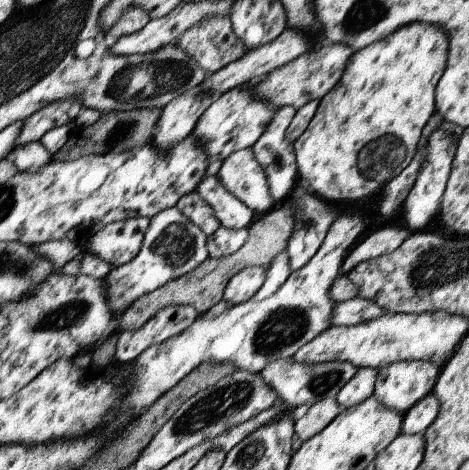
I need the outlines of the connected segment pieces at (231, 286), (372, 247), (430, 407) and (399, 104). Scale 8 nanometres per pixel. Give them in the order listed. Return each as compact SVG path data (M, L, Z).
M247 267L240 270L226 286L223 300L230 305L238 305L251 301L256 292L262 288L266 276L265 267Z
M389 223L374 230L362 242L357 242L348 257L343 261L341 275L347 275L358 264L391 254L402 245L402 242L411 236L407 227L392 226Z
M432 393L424 396L403 415L401 433L406 435L424 434L438 416L439 409L440 402L436 400L436 396L433 396Z
M412 22L350 56L340 82L320 100L302 136L293 142L298 182L327 203L351 206L393 180L414 158L424 126L436 111L434 92L446 70L448 34L438 24Z

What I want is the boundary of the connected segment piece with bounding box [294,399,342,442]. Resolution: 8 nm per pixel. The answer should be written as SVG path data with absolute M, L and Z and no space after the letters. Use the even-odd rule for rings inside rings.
M323 399L310 406L308 412L296 421L294 432L303 442L320 434L342 411L336 399Z

